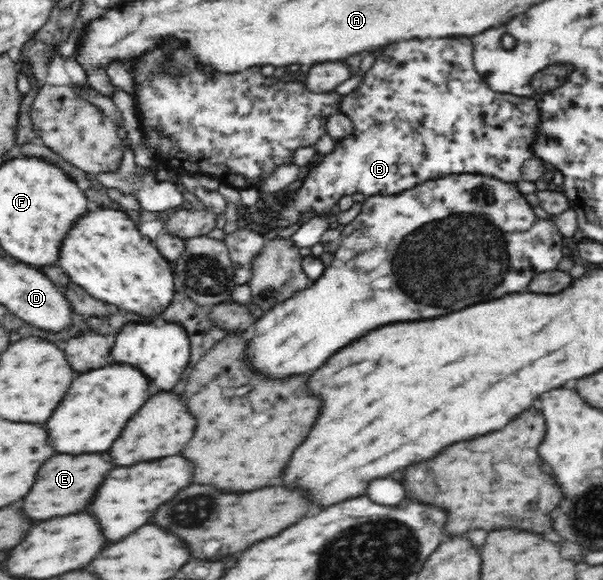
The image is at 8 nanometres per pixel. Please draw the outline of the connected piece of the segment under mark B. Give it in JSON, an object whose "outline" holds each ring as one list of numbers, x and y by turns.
{"outline":[[427,38,427,40,407,40,407,42,395,42,391,46,387,46,376,59,372,67,363,73,363,78,358,87,352,90,351,93,343,97,342,107,340,112,347,115,354,126,352,135,342,140,335,141,334,149,331,153,321,155,319,162,309,171,308,175,302,180,302,185,294,192,289,192,280,201,269,199,267,207,270,209,268,216,272,219,267,226,267,234,265,237,276,237,278,231,291,228,293,225,300,224,300,217,308,209,312,209,315,215,329,216,333,212,333,205,338,204,339,200,344,195,353,195,354,193,362,193,366,197,373,194,397,194,403,192,415,184,433,180,435,178,443,178,447,174,461,174,469,172,471,174,485,174,499,180,516,183,519,180,521,166,526,160,531,159,534,153,531,151,531,144,533,144,533,132,539,124,539,111,537,105,532,98,521,98,505,94,502,92,495,92,491,90,482,76,478,73,473,62,473,46,469,38]]}

